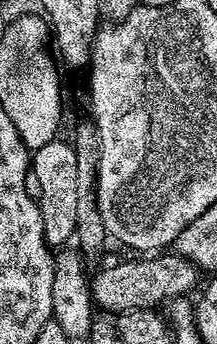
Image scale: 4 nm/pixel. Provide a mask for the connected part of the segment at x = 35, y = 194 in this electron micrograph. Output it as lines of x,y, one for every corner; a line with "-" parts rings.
53,138
35,149
25,179
27,191
41,211
46,243
58,248
73,239
77,224
77,156
73,145
66,142
62,138

